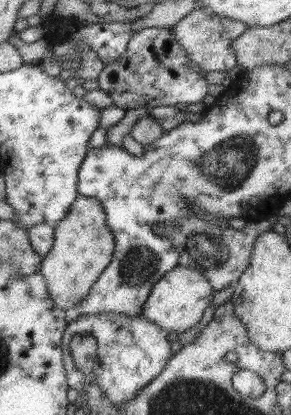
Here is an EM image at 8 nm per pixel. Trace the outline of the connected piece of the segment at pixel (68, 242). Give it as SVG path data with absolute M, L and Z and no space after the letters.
M77 194L67 217L59 221L51 251L42 260L39 272L47 280L50 298L63 311L76 308L111 262L115 238L109 229L103 206L95 198Z

